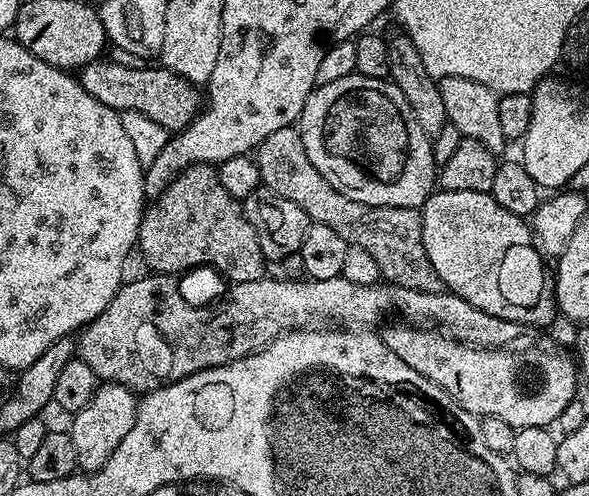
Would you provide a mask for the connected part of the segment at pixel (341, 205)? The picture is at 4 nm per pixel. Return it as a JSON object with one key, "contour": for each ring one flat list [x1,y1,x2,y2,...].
{"contour":[[295,126,269,134,269,138,259,144,253,159,259,167,259,179,266,191,289,198,289,202,297,202,297,206,305,210,310,223,329,226,329,230,345,238,348,246,361,246,361,250,376,260,380,277,386,283,425,294,444,291,441,274,433,270,433,262,429,262,429,254,425,254,420,209,365,206,361,202,353,202,353,198,345,198,345,194,333,190,313,162,309,162,305,142]]}

